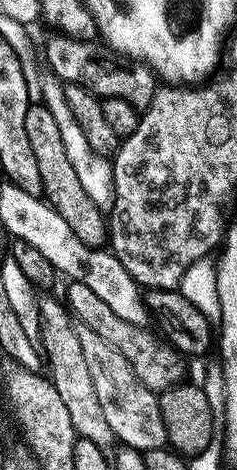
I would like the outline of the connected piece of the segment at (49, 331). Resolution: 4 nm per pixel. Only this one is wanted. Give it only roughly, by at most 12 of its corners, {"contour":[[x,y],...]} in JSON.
{"contour":[[40,299],[50,378],[77,436],[111,452],[117,437],[69,308]]}

